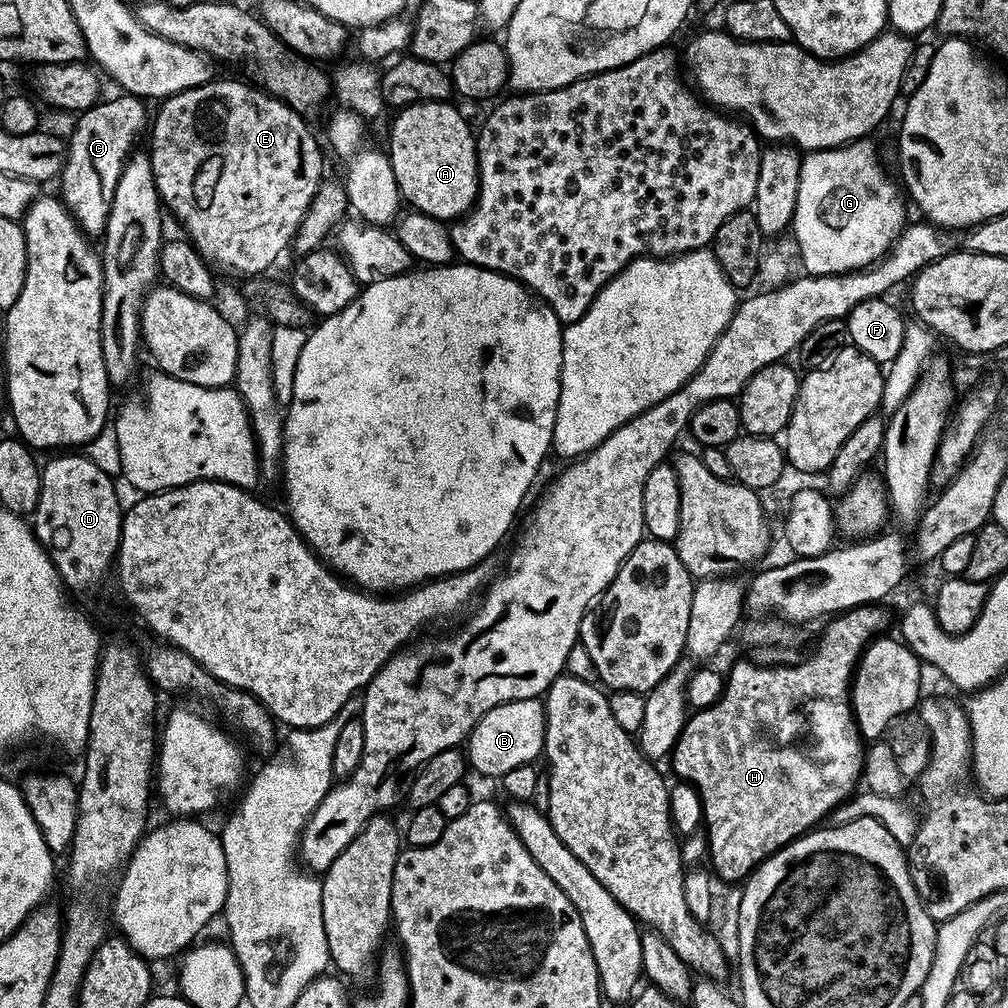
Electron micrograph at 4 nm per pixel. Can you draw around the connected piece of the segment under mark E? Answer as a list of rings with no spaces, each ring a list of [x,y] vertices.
[[[213,78],[202,86],[187,88],[178,94],[169,96],[167,100],[157,107],[160,109],[154,112],[154,119],[150,124],[150,132],[152,128],[150,155],[152,157],[152,169],[156,179],[156,188],[160,191],[163,207],[167,211],[169,208],[180,219],[181,226],[188,231],[185,232],[187,239],[195,244],[200,257],[217,269],[219,269],[218,267],[233,268],[234,271],[248,276],[247,278],[256,278],[261,274],[267,273],[264,271],[283,254],[284,247],[287,244],[289,247],[295,241],[296,230],[300,227],[302,218],[306,214],[306,210],[310,206],[310,202],[325,176],[324,156],[320,153],[320,144],[316,141],[315,134],[308,129],[309,121],[305,117],[299,116],[283,100],[264,91],[263,87],[249,84],[243,84],[240,80],[219,80],[219,78]]]

